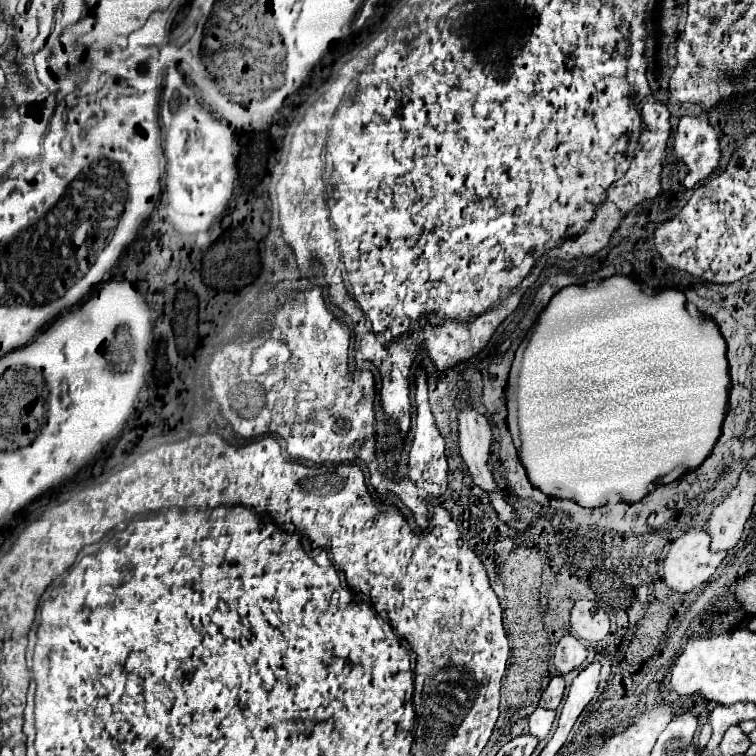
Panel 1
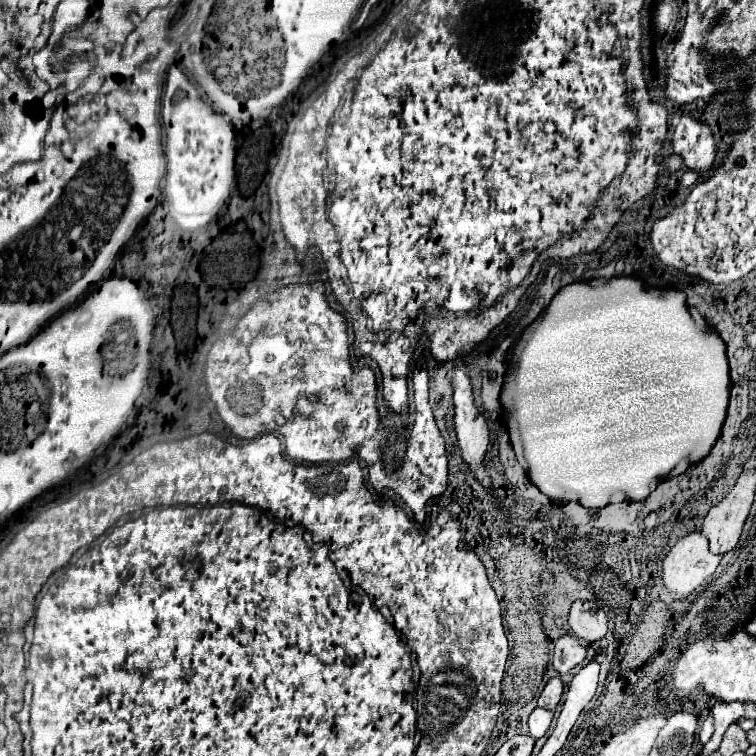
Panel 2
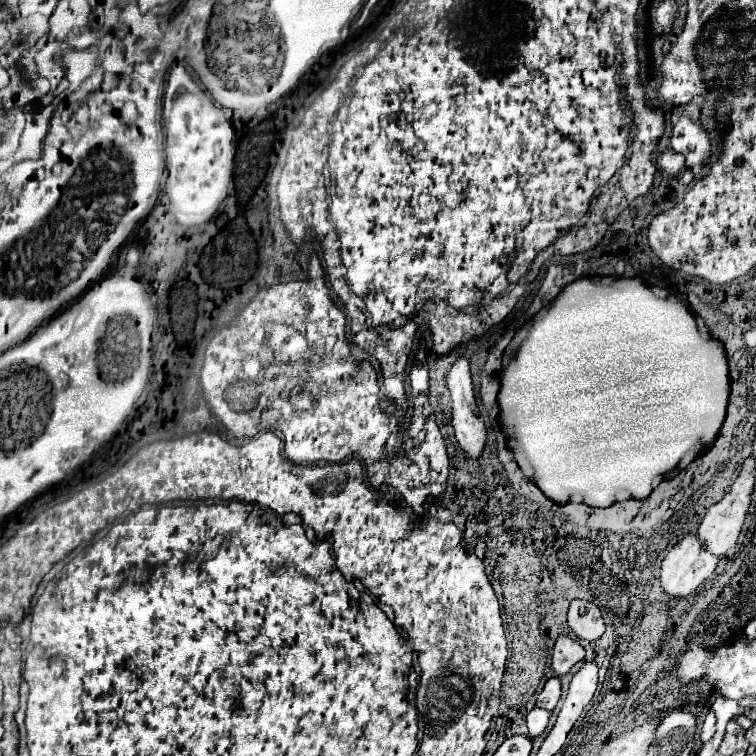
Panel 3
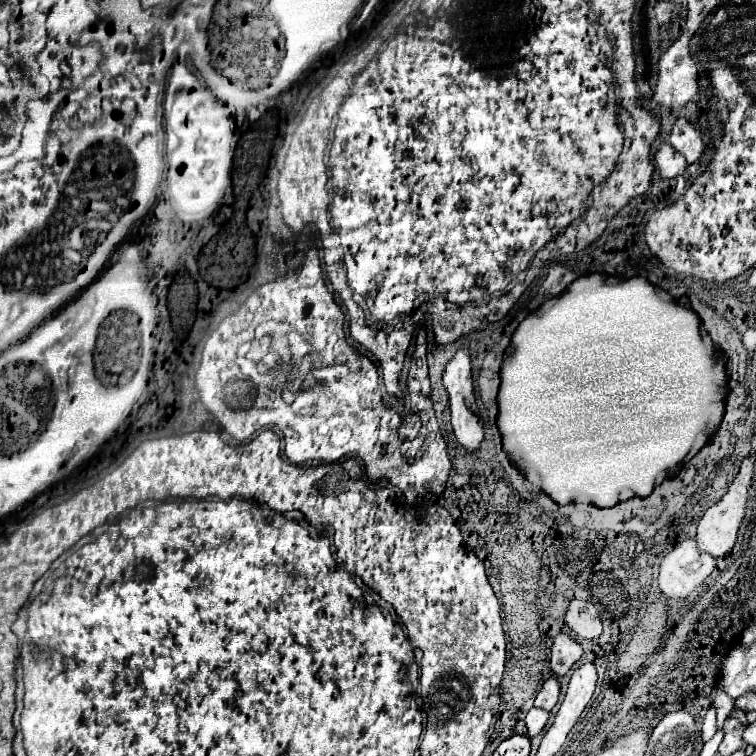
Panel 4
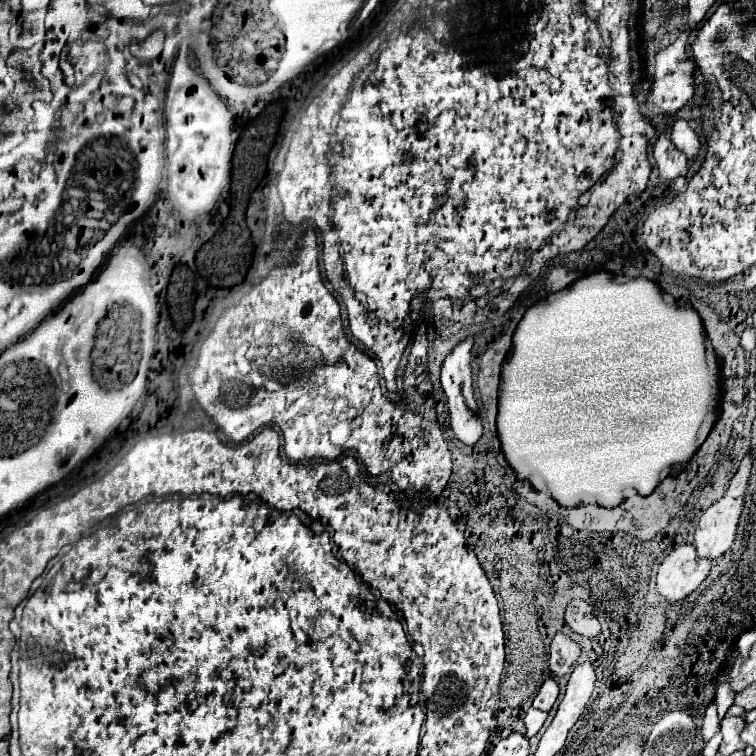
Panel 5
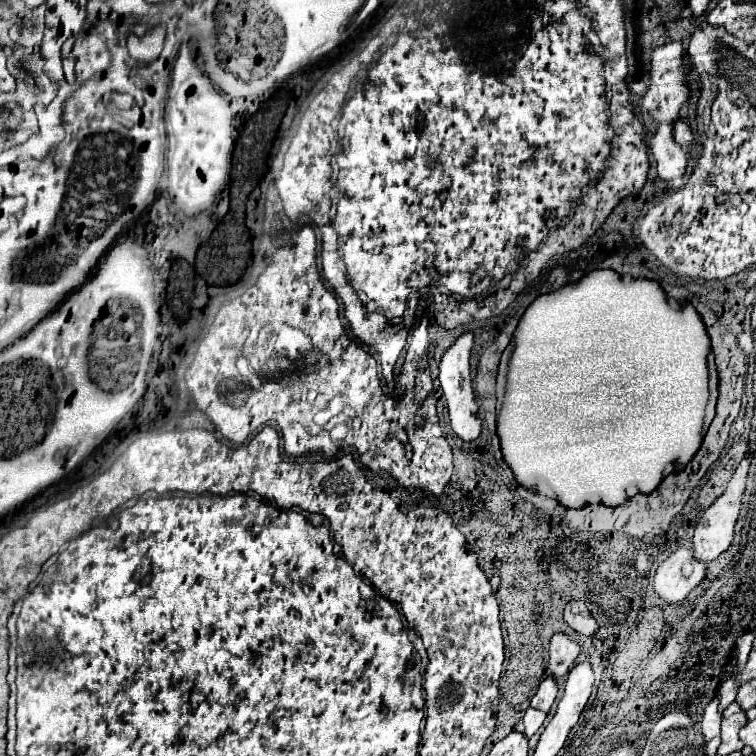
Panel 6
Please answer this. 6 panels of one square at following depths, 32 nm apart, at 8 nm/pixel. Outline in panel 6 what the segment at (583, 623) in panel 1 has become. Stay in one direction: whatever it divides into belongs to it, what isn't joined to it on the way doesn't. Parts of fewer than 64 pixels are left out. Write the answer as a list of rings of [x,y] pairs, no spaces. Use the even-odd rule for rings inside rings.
[[[570,600],[568,602],[568,606],[564,610],[564,620],[578,634],[592,636],[598,632],[598,622],[592,618],[588,606],[582,600]]]

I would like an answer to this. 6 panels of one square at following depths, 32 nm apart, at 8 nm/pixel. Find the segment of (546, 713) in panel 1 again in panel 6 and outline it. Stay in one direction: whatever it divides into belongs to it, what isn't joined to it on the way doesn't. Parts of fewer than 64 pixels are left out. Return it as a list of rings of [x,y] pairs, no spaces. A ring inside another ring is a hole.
[[[528,708],[526,714],[524,714],[524,726],[526,726],[526,732],[524,734],[526,734],[526,738],[530,738],[532,734],[536,734],[544,720],[546,720],[546,714],[544,712],[534,710],[534,708]]]

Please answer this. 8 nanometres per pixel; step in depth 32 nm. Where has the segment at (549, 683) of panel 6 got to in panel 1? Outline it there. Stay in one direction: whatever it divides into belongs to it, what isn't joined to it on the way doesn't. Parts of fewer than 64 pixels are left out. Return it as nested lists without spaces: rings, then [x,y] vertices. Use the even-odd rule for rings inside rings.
[[[554,676],[548,684],[548,688],[544,690],[542,698],[540,698],[540,706],[548,708],[548,710],[556,710],[560,700],[564,696],[564,678],[562,676]]]

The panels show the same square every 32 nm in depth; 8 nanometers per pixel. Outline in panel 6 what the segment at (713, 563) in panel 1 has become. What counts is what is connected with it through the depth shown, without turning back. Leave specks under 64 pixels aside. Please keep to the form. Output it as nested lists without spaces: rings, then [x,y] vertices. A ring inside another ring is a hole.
[[[692,548],[674,550],[656,570],[654,588],[658,596],[670,604],[682,602],[706,576],[708,564],[696,562]]]

